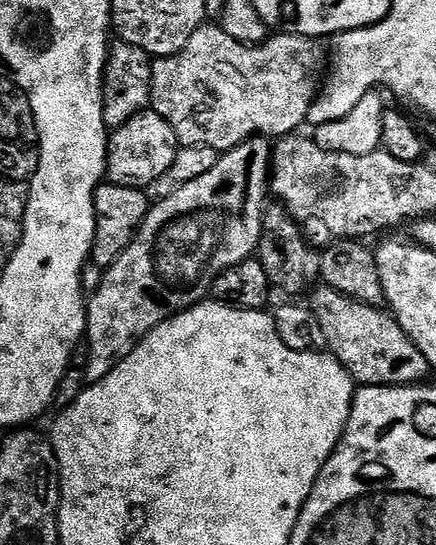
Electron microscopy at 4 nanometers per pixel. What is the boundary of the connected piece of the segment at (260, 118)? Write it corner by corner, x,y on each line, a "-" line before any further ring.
204,24
198,26
193,32
193,36
189,36
189,44
185,44
185,48
181,48
181,52
177,52
168,58
155,58
151,63
151,105
150,109
156,114
162,116
167,123
173,128
173,132
179,138
180,143
186,146
205,145
220,152
232,150
234,146
240,146
242,142
248,138
256,136
270,136
272,139
278,140
288,134
296,133
307,121
307,113
310,106
316,100
317,91
324,79
325,73
325,46
318,38
307,38
304,34
289,34
286,32
276,33
274,36
268,37
266,41
259,45
247,45
245,43
233,40
229,36
229,32
225,32
219,24

